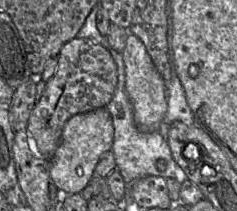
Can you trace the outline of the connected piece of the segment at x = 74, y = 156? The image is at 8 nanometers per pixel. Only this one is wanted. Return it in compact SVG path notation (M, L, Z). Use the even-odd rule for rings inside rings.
M106 107L73 115L65 123L61 142L54 155L49 159L50 179L58 190L78 194L88 185L94 175L100 156L112 148L114 127Z

